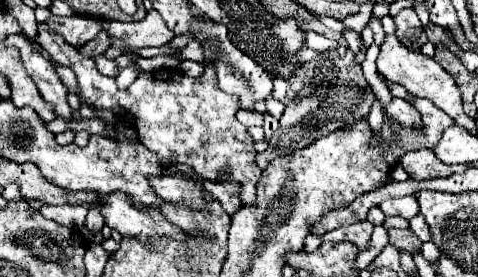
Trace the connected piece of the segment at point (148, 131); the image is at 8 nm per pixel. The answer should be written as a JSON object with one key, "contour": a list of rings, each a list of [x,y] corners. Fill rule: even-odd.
{"contour":[[[45,23],[37,25],[37,43],[61,65],[75,71],[81,95],[89,99],[95,107],[111,109],[121,121],[135,125],[139,141],[159,155],[159,161],[187,163],[207,181],[239,181],[241,199],[245,205],[255,201],[255,185],[261,179],[261,169],[255,163],[253,139],[247,133],[247,127],[235,119],[239,111],[239,99],[227,95],[217,85],[217,75],[211,65],[205,65],[201,77],[193,79],[179,75],[175,71],[141,71],[133,85],[125,91],[119,91],[115,79],[105,77],[97,71],[91,57],[83,57],[77,47],[69,45],[63,35],[53,33]],[[229,167],[231,175],[221,177],[221,169]]]}

